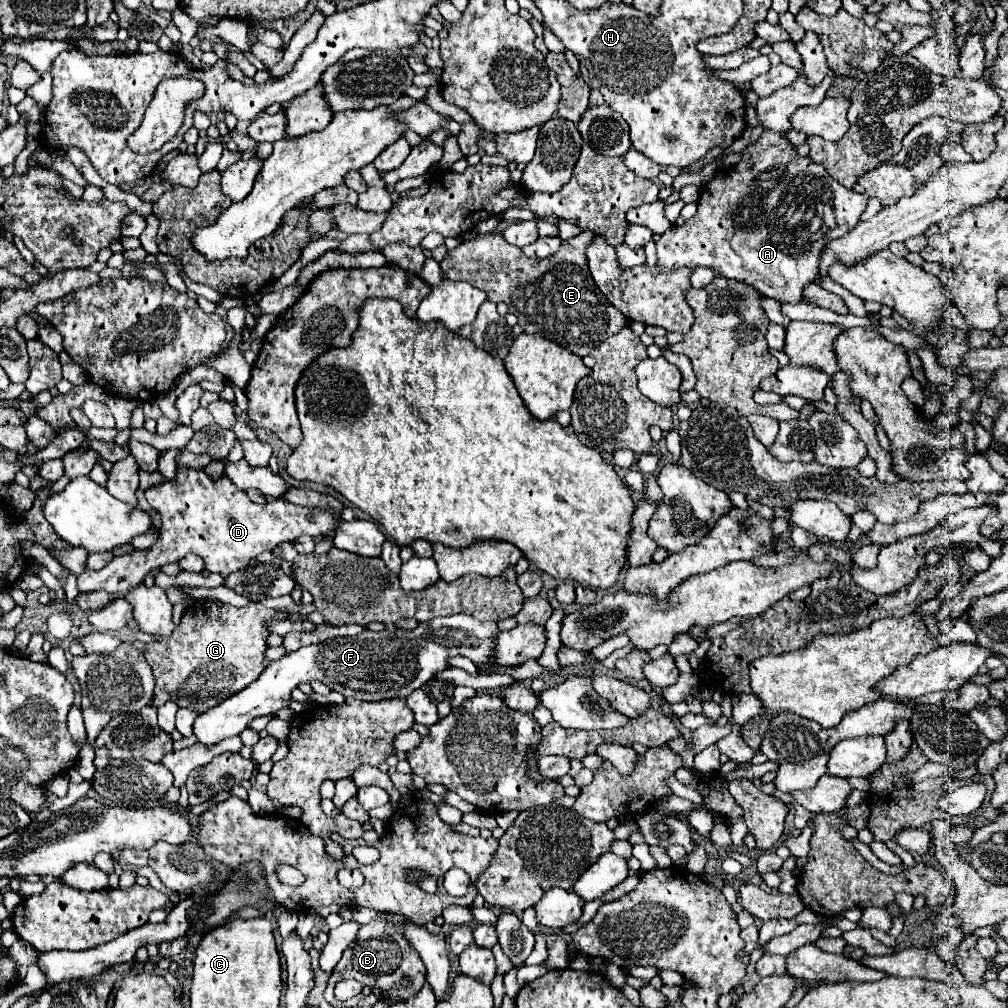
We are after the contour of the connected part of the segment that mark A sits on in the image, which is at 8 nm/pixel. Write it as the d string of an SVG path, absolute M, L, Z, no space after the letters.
M800 75L790 87L780 89L756 103L756 117L764 133L756 143L742 149L742 161L736 167L730 167L724 173L724 179L712 179L706 183L706 187L700 189L696 215L690 217L682 227L674 225L660 237L660 241L656 243L660 267L712 267L724 277L752 285L760 293L774 297L780 303L800 301L802 289L818 273L820 253L826 243L850 233L858 225L868 201L866 195L854 193L836 183L822 165L810 161L808 157L800 157L796 153L796 147L786 139L786 133L792 129L788 121L790 115L798 107L822 103L826 91L834 81L834 75L828 75L818 87L810 87L804 81L806 79L802 79Z

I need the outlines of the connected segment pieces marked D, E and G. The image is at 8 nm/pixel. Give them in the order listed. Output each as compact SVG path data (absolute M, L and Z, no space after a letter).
M178 467L174 481L164 481L146 489L146 499L162 519L156 543L150 549L136 549L122 557L114 557L100 571L80 573L78 591L90 593L104 589L114 595L126 595L128 589L142 583L148 571L164 563L176 563L186 553L202 557L208 573L220 573L226 579L232 571L248 567L250 559L258 557L262 551L272 551L276 545L294 541L302 535L320 537L334 527L332 515L324 509L296 507L282 499L276 499L260 509L244 491L236 489L230 479L220 477L218 481L212 481L202 469L192 467Z
M582 231L574 239L562 241L562 247L554 255L550 255L546 259L532 259L532 257L524 255L524 251L520 247L506 243L506 239L500 233L476 235L472 241L462 241L456 249L450 249L446 253L444 261L440 263L440 267L446 275L446 279L466 281L466 283L482 289L488 295L488 301L506 303L508 311L518 317L518 325L524 329L524 333L542 335L542 337L562 345L570 353L574 353L578 357L586 357L594 347L598 347L598 343L604 343L610 335L616 335L622 327L628 325L628 319L606 301L606 297L598 291L598 287L594 285L594 281L590 277L586 253L584 253L586 247L590 245L590 239L594 239L594 233Z
M194 601L170 637L146 645L144 657L156 677L150 705L162 707L172 699L178 707L204 713L242 691L266 669L264 649L270 633L266 623L286 617L286 613L278 613L260 603L234 607L218 601Z

